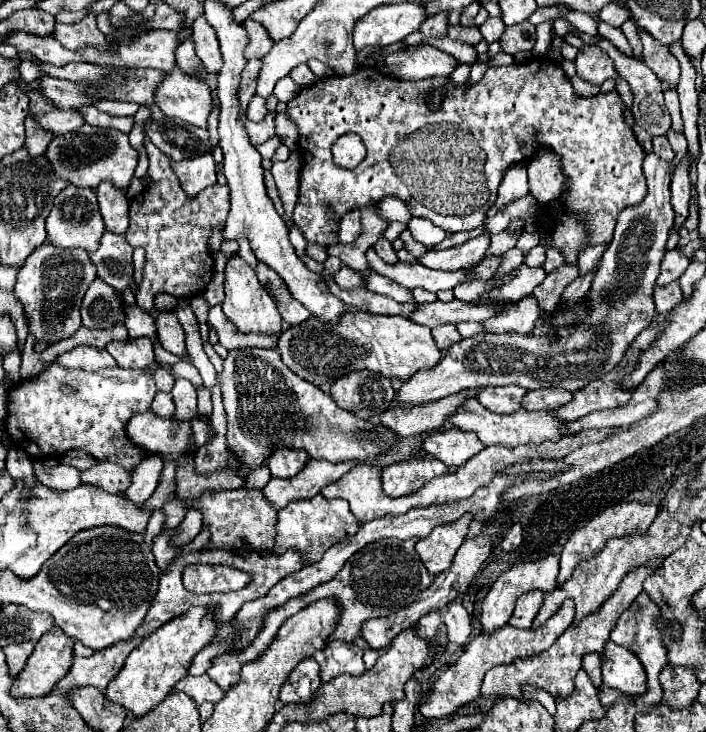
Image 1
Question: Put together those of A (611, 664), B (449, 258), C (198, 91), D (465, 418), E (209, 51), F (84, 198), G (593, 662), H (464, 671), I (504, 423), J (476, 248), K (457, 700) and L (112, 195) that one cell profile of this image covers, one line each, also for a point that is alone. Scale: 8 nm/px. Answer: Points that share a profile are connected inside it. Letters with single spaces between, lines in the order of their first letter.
A
B J
C
D I
E
F
G
H K
L

